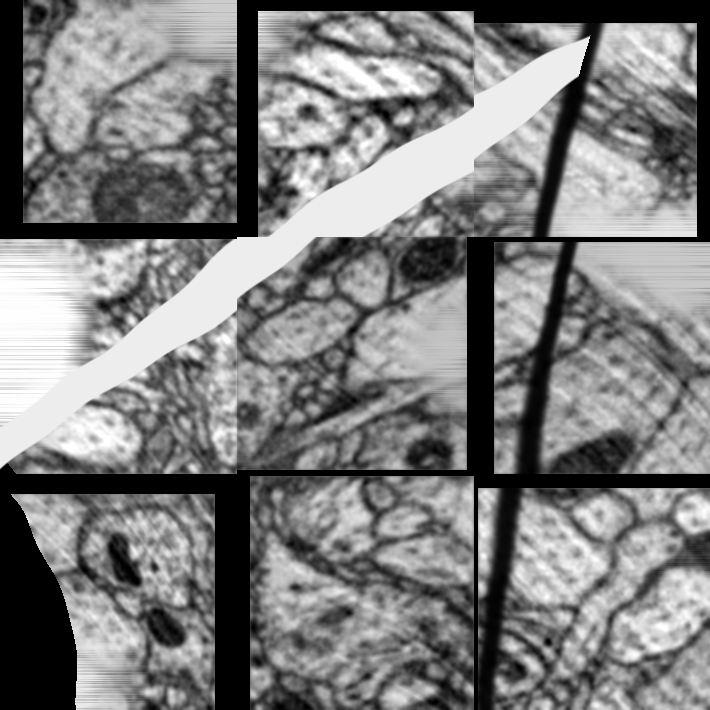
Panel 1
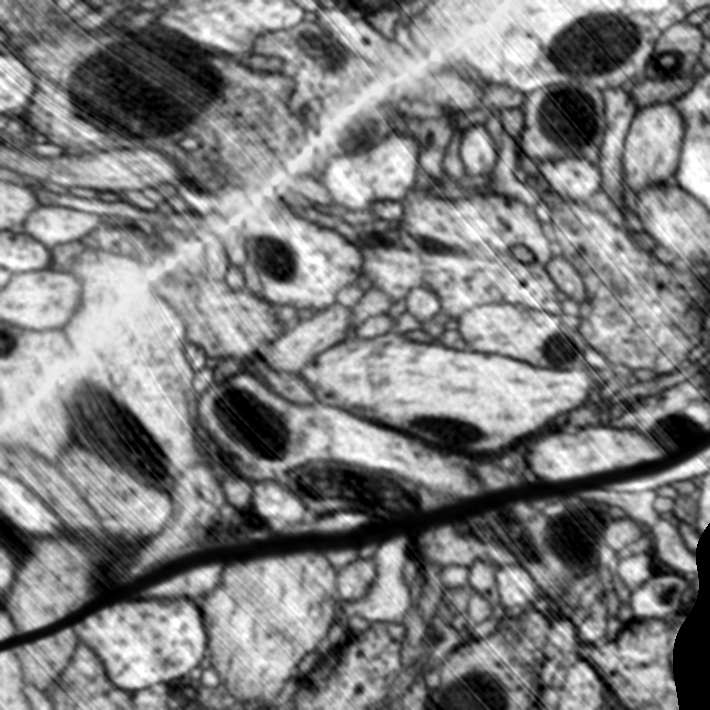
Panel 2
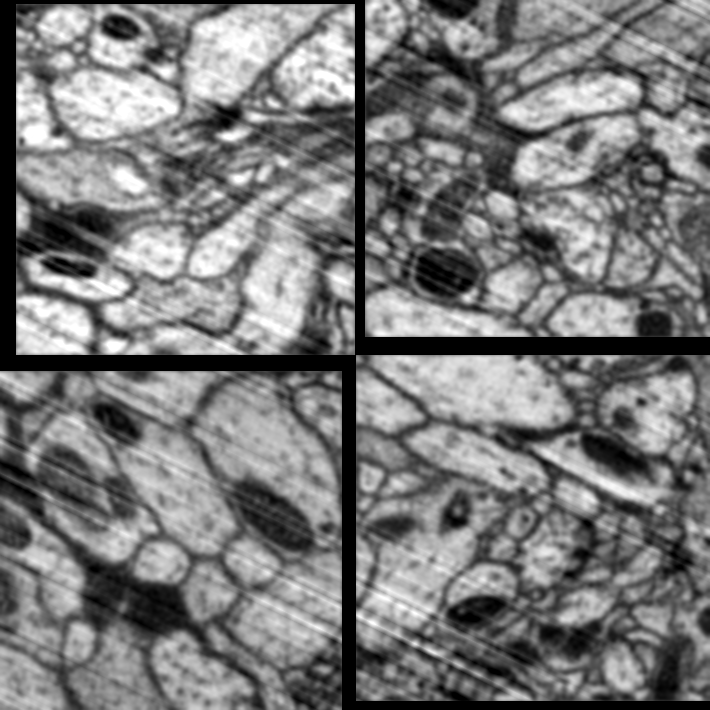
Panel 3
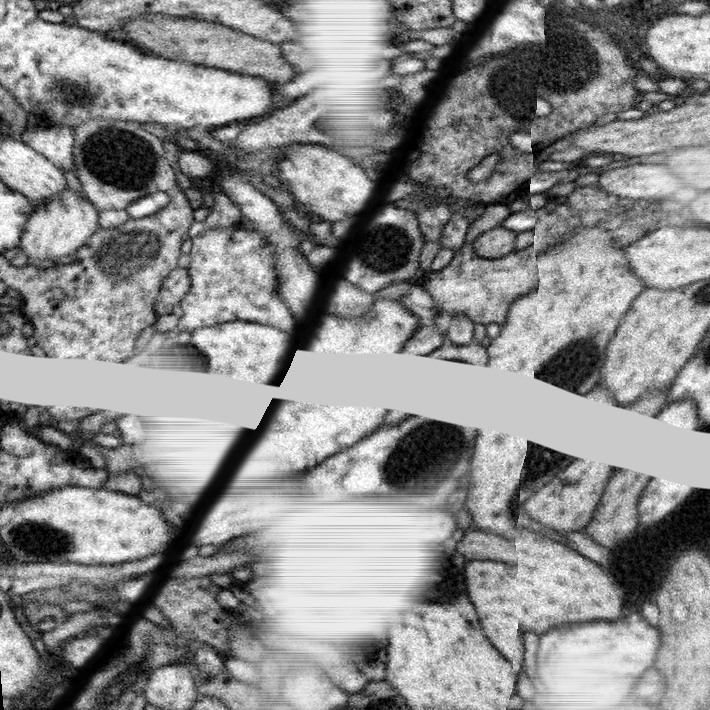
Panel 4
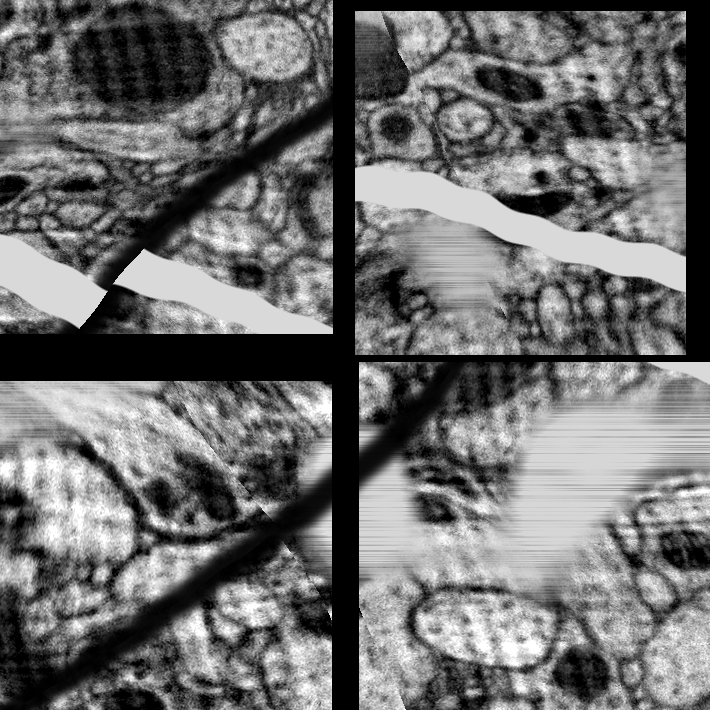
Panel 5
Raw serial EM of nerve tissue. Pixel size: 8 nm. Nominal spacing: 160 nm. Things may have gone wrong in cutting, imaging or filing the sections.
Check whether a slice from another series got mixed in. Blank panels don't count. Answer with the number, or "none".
none

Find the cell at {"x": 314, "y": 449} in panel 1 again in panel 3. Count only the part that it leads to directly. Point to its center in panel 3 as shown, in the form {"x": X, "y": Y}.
{"x": 569, "y": 495}

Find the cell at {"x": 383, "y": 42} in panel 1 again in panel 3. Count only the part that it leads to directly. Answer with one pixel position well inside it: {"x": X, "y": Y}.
{"x": 571, "y": 56}

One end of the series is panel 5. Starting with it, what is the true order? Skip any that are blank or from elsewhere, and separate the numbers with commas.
5, 2, 4, 3, 1

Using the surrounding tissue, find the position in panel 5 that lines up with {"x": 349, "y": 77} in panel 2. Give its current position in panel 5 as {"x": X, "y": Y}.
{"x": 640, "y": 88}

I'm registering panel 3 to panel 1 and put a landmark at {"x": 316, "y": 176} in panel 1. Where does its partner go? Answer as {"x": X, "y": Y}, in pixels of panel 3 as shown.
{"x": 566, "y": 205}

